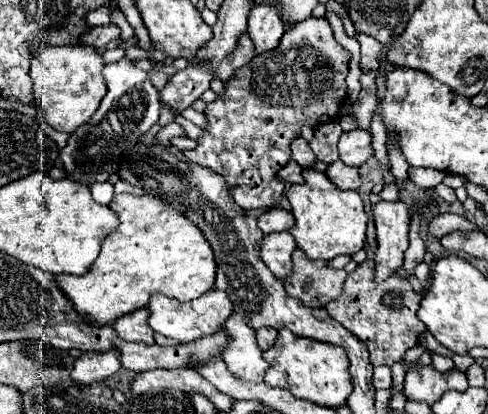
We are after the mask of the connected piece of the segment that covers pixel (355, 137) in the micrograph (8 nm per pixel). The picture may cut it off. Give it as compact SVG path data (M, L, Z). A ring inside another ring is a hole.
M351 130L343 132L339 140L339 156L347 166L361 166L365 164L375 152L371 146L373 134L367 130Z

